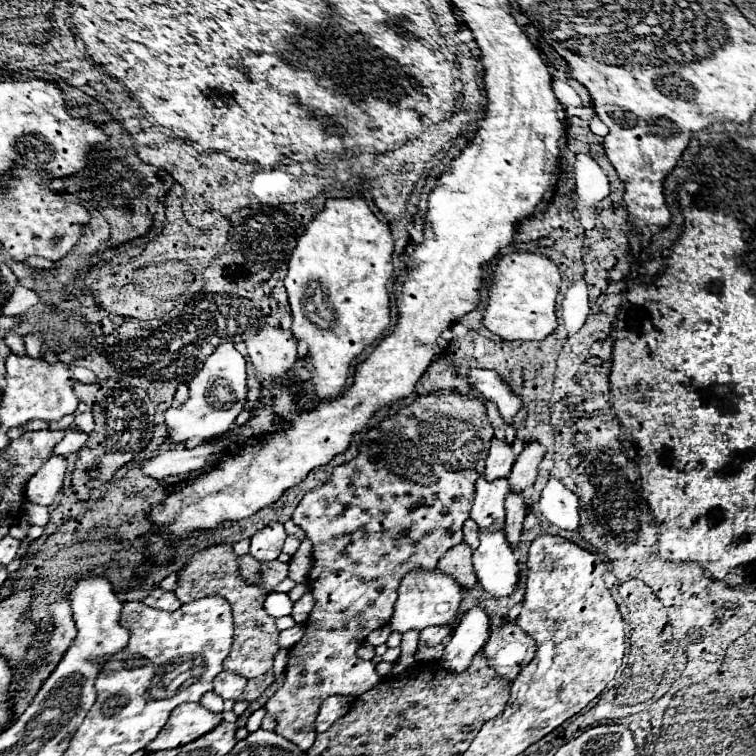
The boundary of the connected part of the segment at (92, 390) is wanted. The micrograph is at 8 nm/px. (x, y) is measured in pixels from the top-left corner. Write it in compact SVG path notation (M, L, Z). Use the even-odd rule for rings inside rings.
M107 378L97 384L81 384L73 388L77 398L83 400L95 418L95 428L89 434L89 440L85 442L83 450L97 450L97 452L79 452L75 470L73 470L73 488L79 500L87 502L91 496L91 490L107 484L113 474L125 466L129 460L133 460L153 438L153 414L155 408L145 394L145 390L127 386L121 380Z

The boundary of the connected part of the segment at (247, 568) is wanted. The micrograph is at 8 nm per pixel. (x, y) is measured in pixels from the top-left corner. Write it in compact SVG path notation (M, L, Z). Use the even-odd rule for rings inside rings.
M245 554L239 558L239 574L251 586L261 586L263 590L271 592L279 582L287 578L287 564L279 560L259 562L253 556Z

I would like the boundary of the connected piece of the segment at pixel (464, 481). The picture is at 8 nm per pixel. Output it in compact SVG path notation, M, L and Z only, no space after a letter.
M439 390L435 394L429 394L429 396L421 396L417 398L413 404L405 406L399 410L399 414L391 416L391 418L385 418L377 428L369 430L367 436L363 438L361 446L359 446L359 456L353 458L351 462L345 462L343 466L337 466L333 468L333 474L329 478L329 482L325 482L319 490L315 492L309 492L301 498L301 502L297 504L295 512L293 512L293 522L297 526L301 526L307 534L307 538L313 542L313 568L311 568L311 576L317 576L313 580L307 582L311 594L315 596L315 606L309 614L309 620L305 622L305 634L303 638L289 650L287 654L287 666L285 666L285 678L283 678L283 686L267 700L265 704L265 710L269 716L273 716L277 720L277 728L275 732L281 734L283 738L287 738L289 742L297 744L301 750L309 750L311 744L315 742L315 718L317 718L317 712L321 708L321 702L329 696L361 696L363 692L371 690L379 680L381 676L377 674L375 666L371 662L365 662L361 658L357 658L357 648L367 640L367 636L381 628L381 626L387 626L391 622L391 616L393 616L393 604L397 600L397 588L399 588L399 582L405 574L409 574L409 570L419 570L419 568L435 568L439 558L453 546L457 546L461 540L463 540L463 522L469 518L469 510L471 510L471 502L473 502L473 494L475 494L475 482L477 478L483 474L485 470L485 460L487 460L487 454L489 454L489 444L491 444L491 438L493 438L493 428L487 420L487 414L485 414L485 406L477 400L477 398L467 398L467 396L461 396L457 392L449 392L449 390Z

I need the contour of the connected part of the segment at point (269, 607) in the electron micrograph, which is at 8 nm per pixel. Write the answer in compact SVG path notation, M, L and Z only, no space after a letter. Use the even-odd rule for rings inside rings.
M271 592L265 600L265 612L273 618L281 618L281 616L291 614L291 608L293 608L293 602L283 592Z

